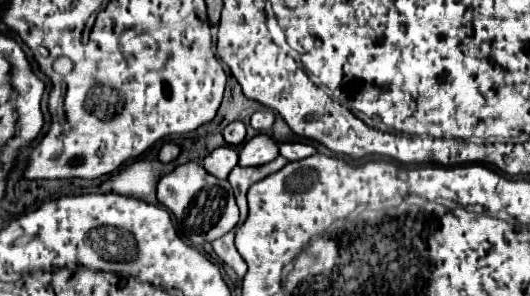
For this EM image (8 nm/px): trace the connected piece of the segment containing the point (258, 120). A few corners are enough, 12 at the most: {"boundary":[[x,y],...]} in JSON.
{"boundary":[[272,110],[254,112],[250,124],[258,132],[274,124]]}

